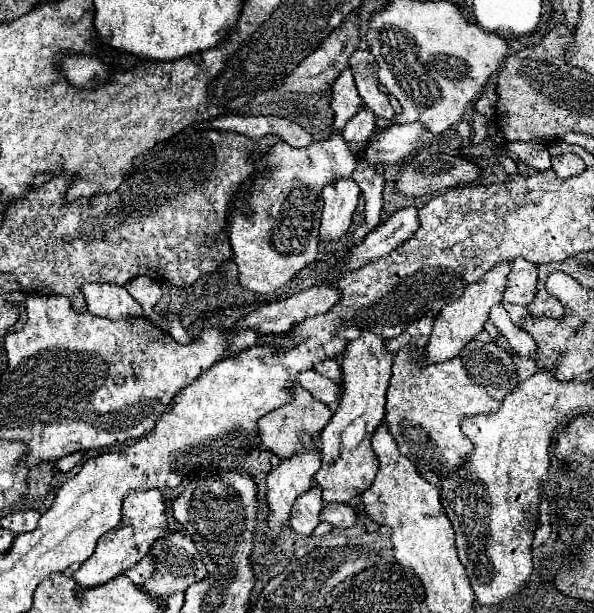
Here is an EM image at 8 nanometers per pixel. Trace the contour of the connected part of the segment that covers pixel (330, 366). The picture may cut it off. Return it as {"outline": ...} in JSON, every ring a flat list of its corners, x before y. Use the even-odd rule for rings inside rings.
{"outline":[[324,360,318,368,314,368,316,372,320,372,320,374,326,374,328,378,332,378,332,380,342,380,342,372,340,372,340,364,336,362,336,360]]}

